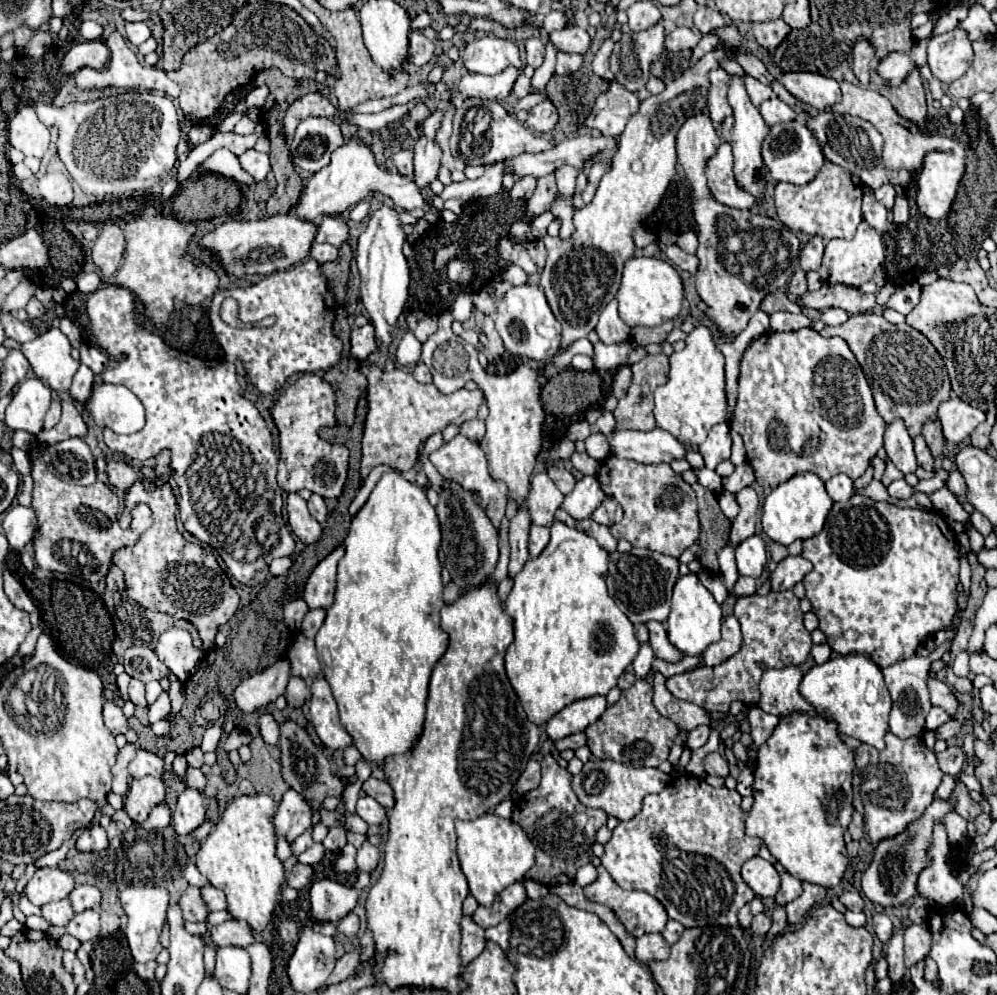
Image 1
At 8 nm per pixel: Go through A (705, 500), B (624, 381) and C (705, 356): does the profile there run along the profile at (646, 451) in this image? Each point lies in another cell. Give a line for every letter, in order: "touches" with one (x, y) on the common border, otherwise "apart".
A: apart
B: apart
C: touches (671, 434)

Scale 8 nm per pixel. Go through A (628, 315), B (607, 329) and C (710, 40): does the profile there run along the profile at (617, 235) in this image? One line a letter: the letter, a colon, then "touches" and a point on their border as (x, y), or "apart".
A: touches (621, 274)
B: touches (601, 311)
C: touches (705, 54)

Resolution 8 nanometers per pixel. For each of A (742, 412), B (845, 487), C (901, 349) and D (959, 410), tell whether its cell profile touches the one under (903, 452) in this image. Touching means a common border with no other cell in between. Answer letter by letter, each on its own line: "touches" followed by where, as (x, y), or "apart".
A: touches (883, 435)
B: apart
C: touches (904, 426)
D: apart

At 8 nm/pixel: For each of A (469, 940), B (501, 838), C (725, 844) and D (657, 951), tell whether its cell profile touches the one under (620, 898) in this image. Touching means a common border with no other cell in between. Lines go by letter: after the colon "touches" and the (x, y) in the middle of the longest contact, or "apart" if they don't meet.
A: apart
B: apart
C: touches (636, 889)
D: touches (648, 932)

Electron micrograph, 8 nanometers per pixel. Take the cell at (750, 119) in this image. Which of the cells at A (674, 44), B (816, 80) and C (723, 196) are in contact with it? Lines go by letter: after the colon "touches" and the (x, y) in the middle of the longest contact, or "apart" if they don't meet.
A: apart
B: apart
C: touches (734, 174)

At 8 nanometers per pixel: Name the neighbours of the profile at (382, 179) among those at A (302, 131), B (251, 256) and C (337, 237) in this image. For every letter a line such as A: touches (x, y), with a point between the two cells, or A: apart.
A: touches (330, 158)
B: touches (302, 217)
C: touches (329, 214)

